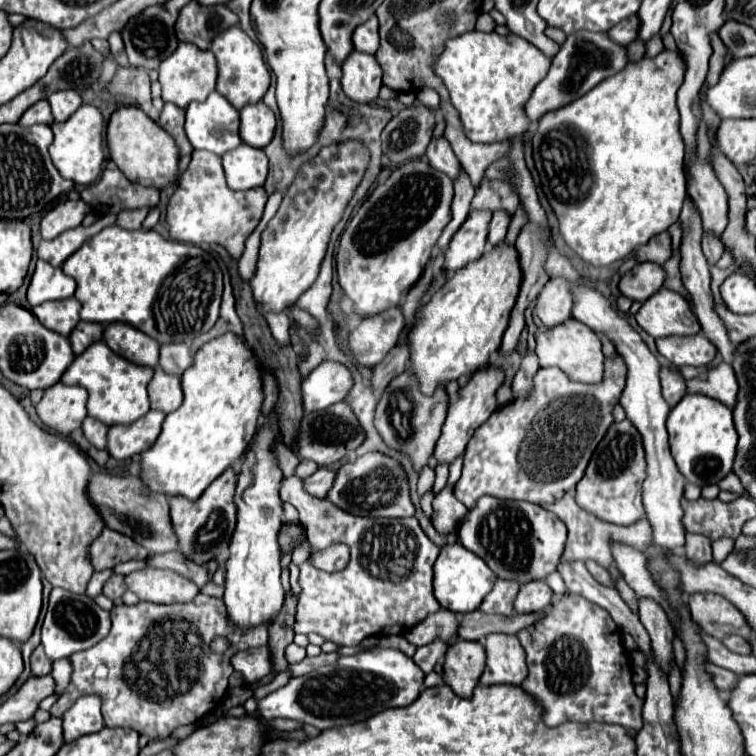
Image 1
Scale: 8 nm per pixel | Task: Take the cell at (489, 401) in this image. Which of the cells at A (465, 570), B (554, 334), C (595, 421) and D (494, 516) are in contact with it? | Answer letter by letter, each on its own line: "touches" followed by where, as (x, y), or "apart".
A: apart
B: apart
C: touches (477, 428)
D: apart

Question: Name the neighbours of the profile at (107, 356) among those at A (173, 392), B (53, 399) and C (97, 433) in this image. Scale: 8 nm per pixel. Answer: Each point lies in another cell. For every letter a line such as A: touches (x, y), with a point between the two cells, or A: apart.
A: touches (146, 389)
B: touches (81, 387)
C: touches (98, 419)

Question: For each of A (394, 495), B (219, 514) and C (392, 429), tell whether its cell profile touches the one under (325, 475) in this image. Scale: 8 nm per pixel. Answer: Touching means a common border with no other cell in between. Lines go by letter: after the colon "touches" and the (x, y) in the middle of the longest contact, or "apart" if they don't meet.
A: touches (333, 482)
B: apart
C: apart

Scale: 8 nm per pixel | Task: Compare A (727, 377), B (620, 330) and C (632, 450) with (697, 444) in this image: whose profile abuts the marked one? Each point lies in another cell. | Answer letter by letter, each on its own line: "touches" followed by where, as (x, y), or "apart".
A: touches (711, 397)
B: touches (670, 448)
C: apart

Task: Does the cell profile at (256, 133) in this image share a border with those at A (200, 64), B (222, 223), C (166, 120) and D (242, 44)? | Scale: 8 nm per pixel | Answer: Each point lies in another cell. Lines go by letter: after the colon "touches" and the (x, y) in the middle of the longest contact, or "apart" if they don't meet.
A: apart
B: apart
C: apart
D: touches (249, 103)

